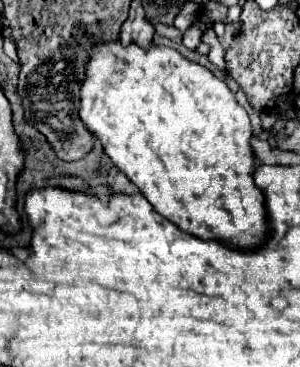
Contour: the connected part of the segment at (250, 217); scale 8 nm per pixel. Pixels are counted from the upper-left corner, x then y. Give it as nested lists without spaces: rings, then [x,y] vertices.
[[[107,42],[107,44],[97,44],[93,48],[93,56],[87,64],[87,78],[81,88],[81,112],[79,112],[83,124],[101,140],[105,154],[113,160],[113,164],[139,188],[139,192],[149,200],[149,204],[165,216],[169,222],[173,222],[177,228],[191,236],[199,236],[201,240],[219,240],[221,244],[227,244],[231,248],[259,248],[263,240],[267,240],[271,226],[267,220],[267,210],[265,210],[265,196],[263,190],[255,186],[253,182],[253,172],[255,172],[255,152],[251,148],[251,138],[253,138],[253,128],[249,122],[247,112],[235,102],[233,92],[225,86],[223,80],[215,78],[207,68],[189,62],[183,58],[177,50],[171,50],[167,46],[151,46],[149,50],[141,50],[137,44],[131,44],[127,48],[121,46],[121,42]]]

